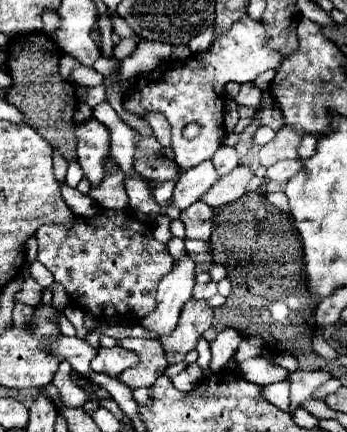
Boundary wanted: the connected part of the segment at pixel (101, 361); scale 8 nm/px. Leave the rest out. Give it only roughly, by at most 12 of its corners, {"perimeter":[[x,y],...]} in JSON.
{"perimeter":[[101,347],[91,361],[95,373],[113,379],[139,363],[137,353]]}

